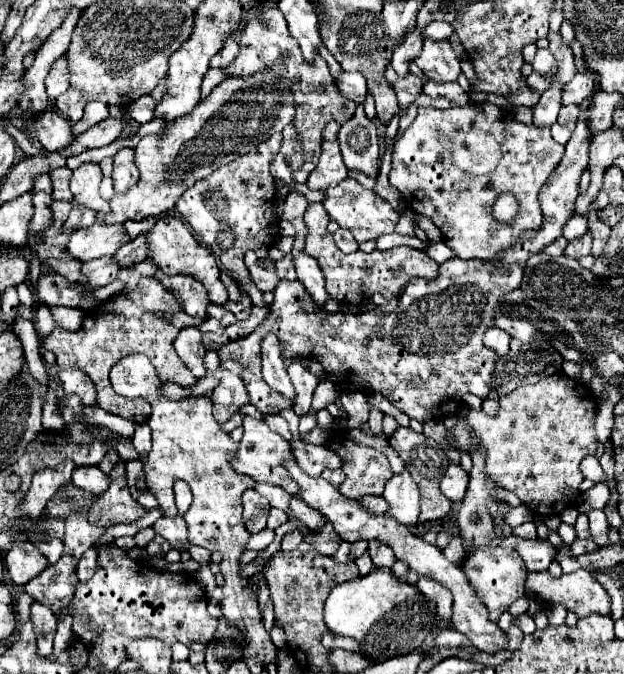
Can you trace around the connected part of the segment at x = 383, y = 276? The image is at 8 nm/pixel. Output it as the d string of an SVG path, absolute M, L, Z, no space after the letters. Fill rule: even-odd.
M311 203L307 207L305 223L309 227L305 253L319 261L319 267L323 269L325 279L327 279L327 291L339 303L357 305L363 299L369 299L373 293L381 293L387 299L401 297L403 289L407 287L407 283L413 277L435 279L439 275L439 265L427 253L405 247L405 245L393 247L393 249L387 249L387 251L373 251L373 253L363 253L363 251L355 251L355 253L349 253L349 255L343 253L335 245L333 235L327 231L329 217L327 217L327 211L323 209L321 203Z

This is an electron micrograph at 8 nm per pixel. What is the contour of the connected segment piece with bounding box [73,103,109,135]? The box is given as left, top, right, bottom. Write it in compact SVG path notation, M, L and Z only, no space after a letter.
M89 103L87 109L85 109L83 119L77 121L77 123L73 123L73 133L79 135L79 133L87 131L89 127L97 125L99 121L103 121L107 117L109 117L109 107L105 103Z

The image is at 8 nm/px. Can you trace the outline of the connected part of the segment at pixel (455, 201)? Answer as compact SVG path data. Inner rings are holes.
M471 103L467 107L451 109L419 107L417 119L395 143L389 181L403 195L411 211L429 217L443 231L443 241L457 257L489 261L497 253L509 249L523 231L541 227L543 211L537 195L547 177L555 171L555 165L559 165L564 152L565 147L551 137L549 127L539 129L515 123L511 115L505 115L491 103ZM501 193L511 193L519 201L519 217L515 217L511 225L503 225L491 217L491 205Z

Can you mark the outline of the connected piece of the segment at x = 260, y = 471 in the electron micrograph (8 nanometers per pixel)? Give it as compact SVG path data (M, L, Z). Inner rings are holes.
M243 417L243 439L239 443L239 451L237 457L233 459L233 467L239 473L245 473L249 477L253 477L259 483L269 483L269 485L277 485L283 491L297 495L299 485L295 485L295 481L291 479L291 475L287 473L287 469L283 467L283 461L291 459L291 447L289 441L285 441L281 435L277 435L275 431L269 429L269 425L263 419L253 419L253 417Z

